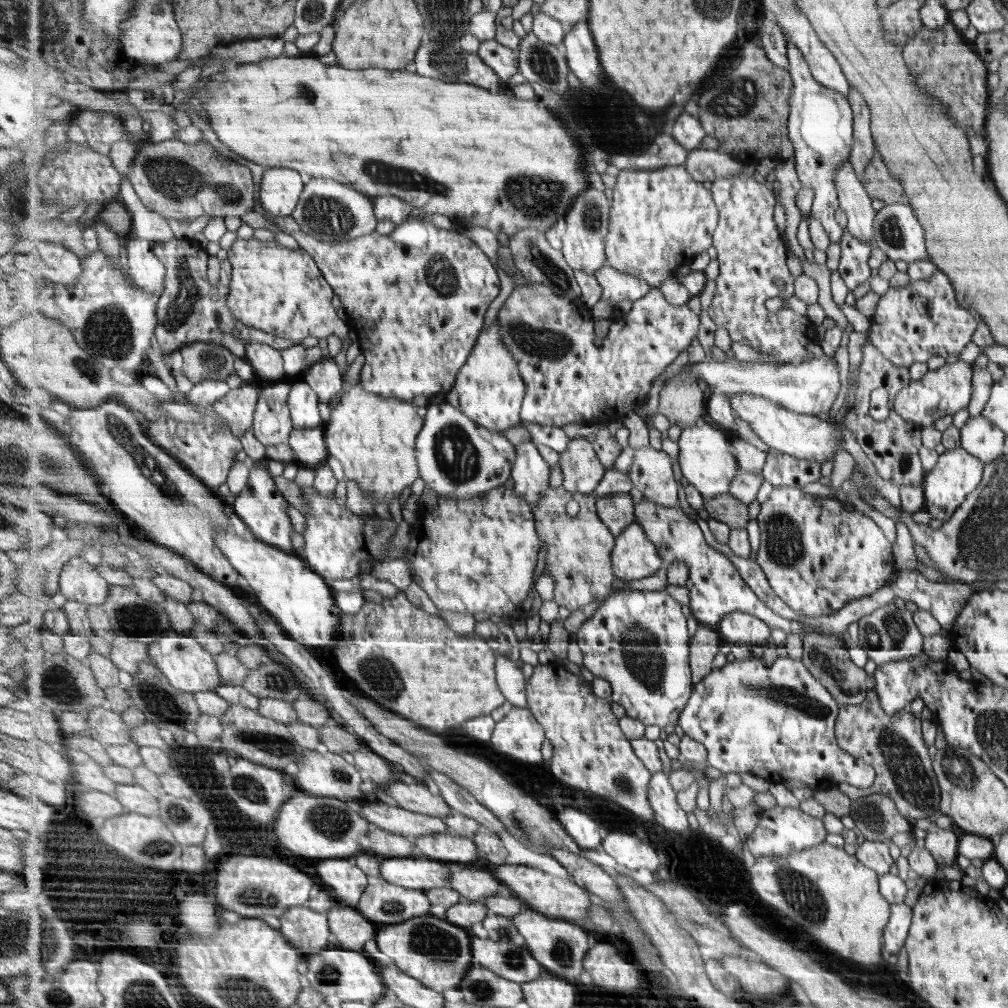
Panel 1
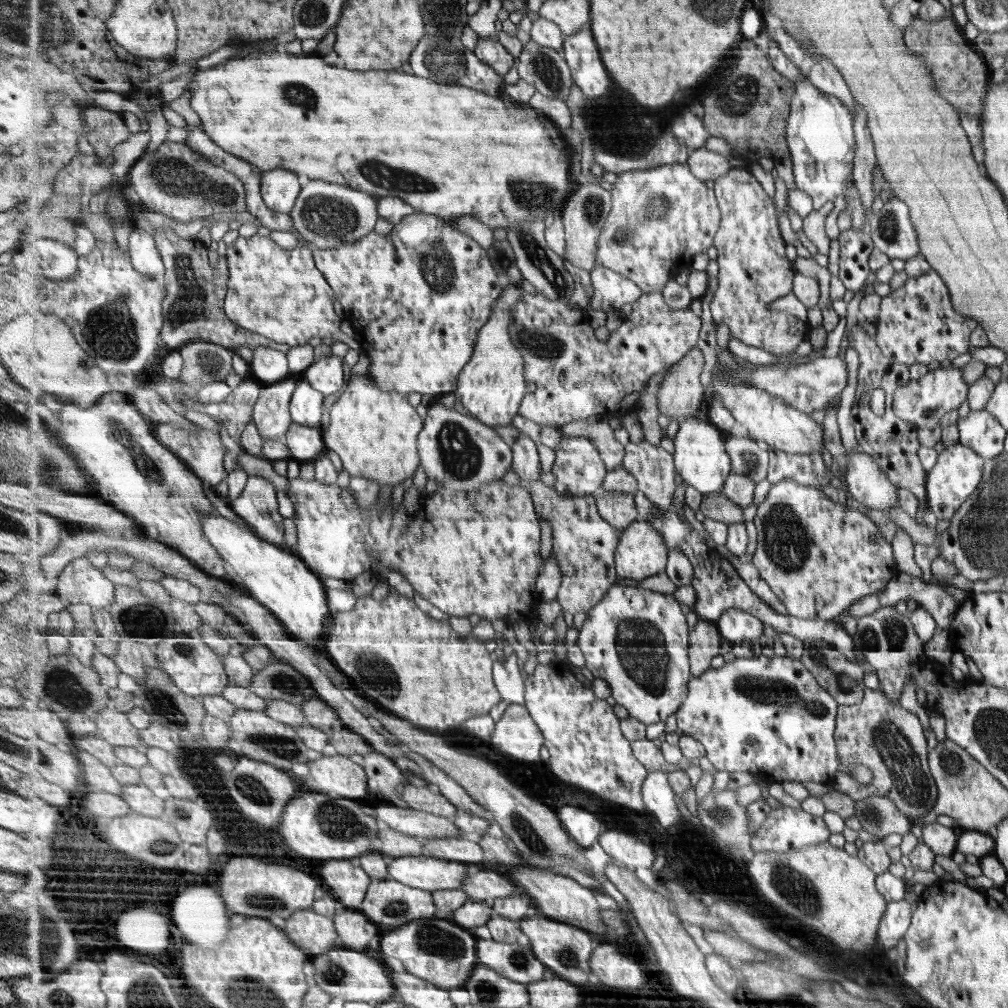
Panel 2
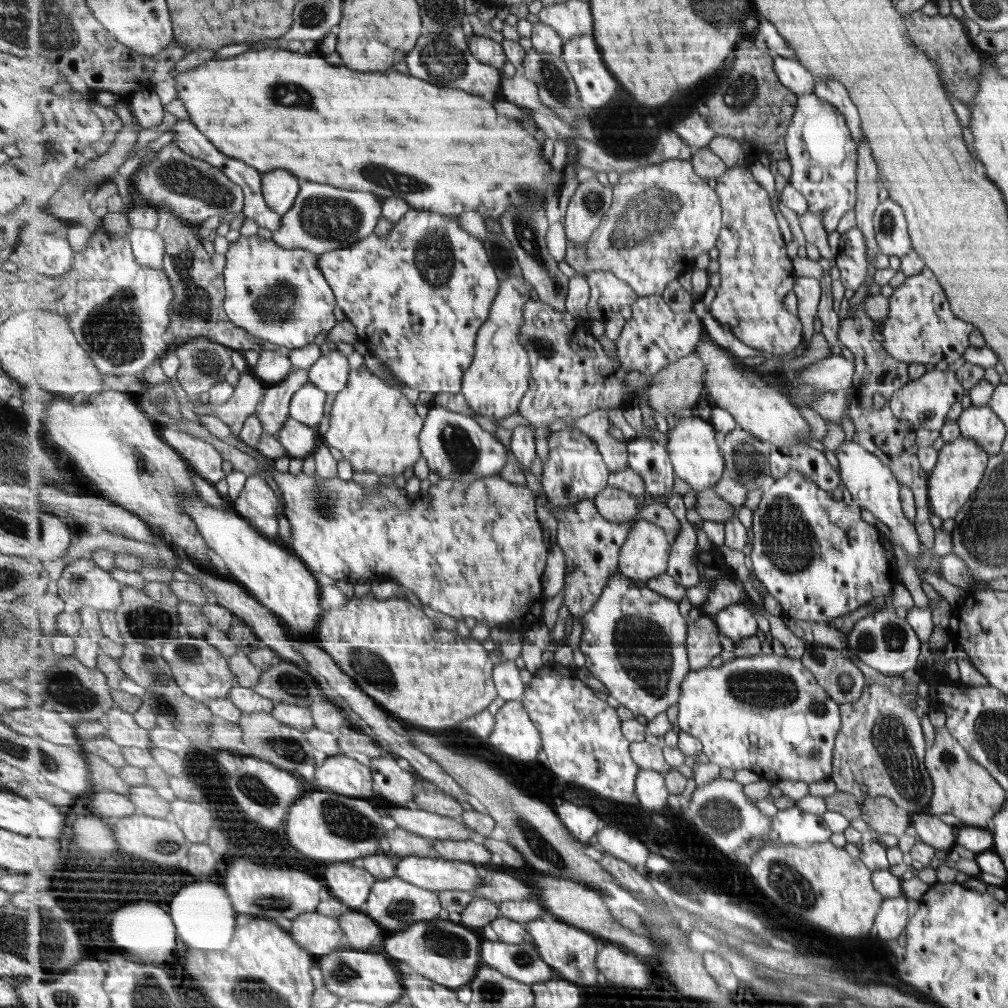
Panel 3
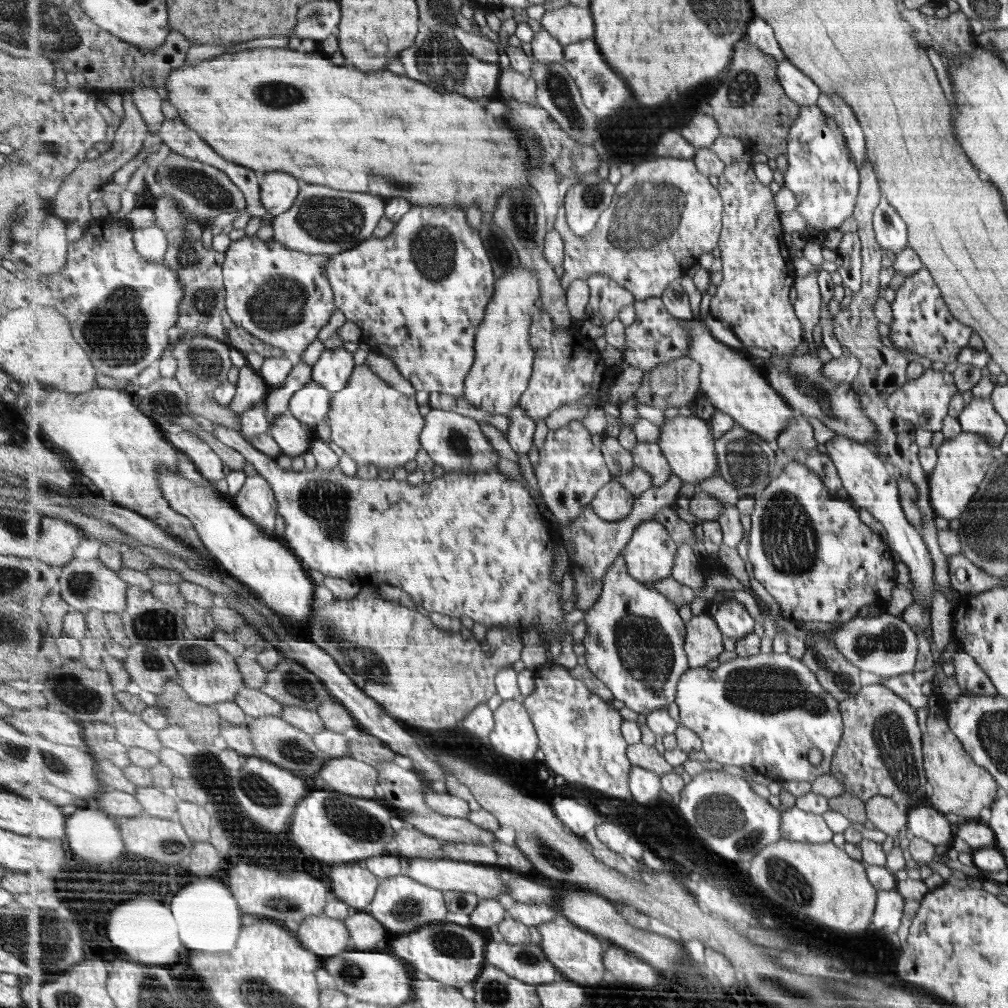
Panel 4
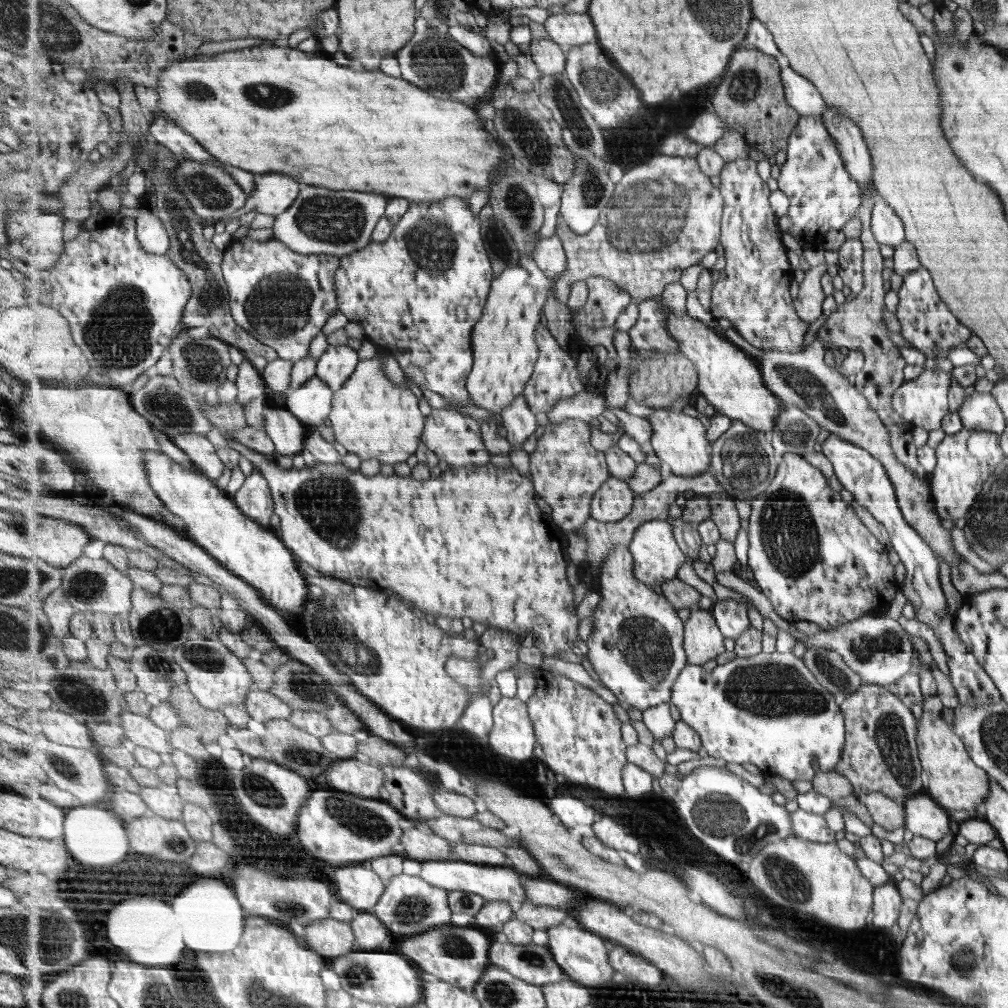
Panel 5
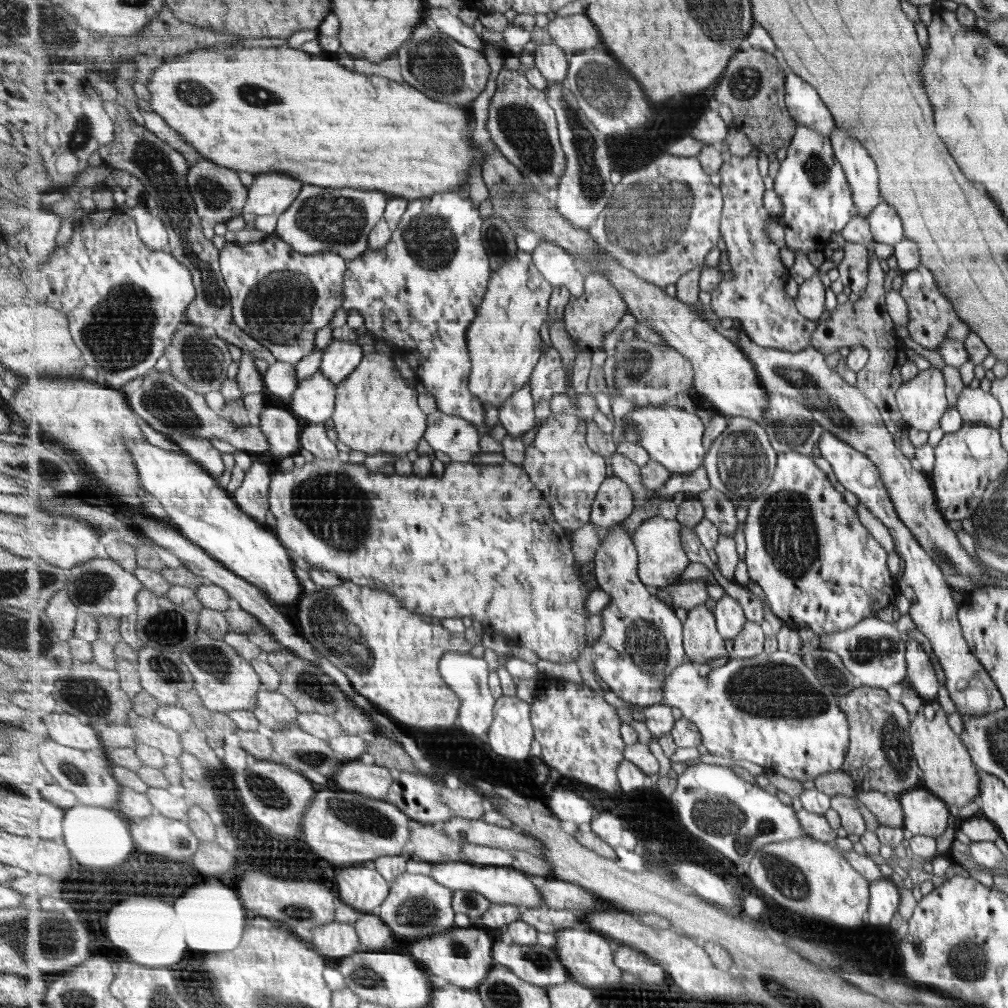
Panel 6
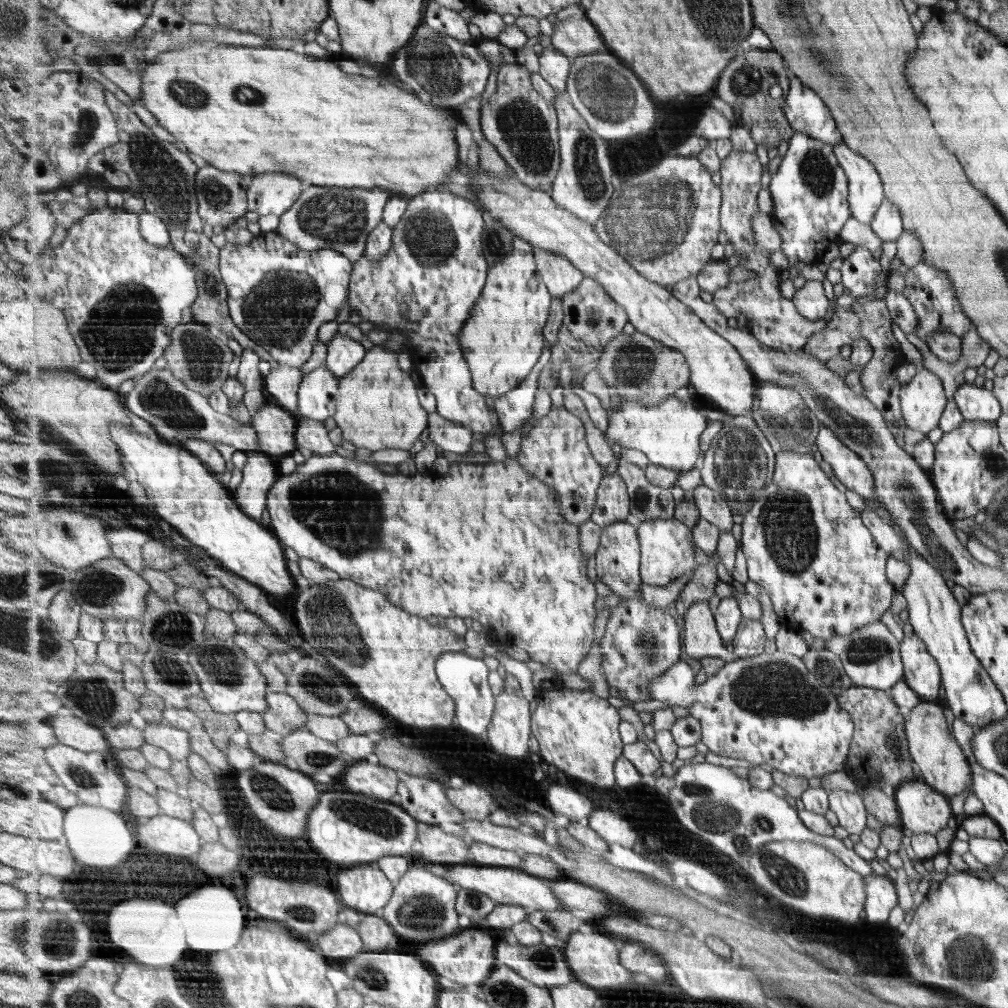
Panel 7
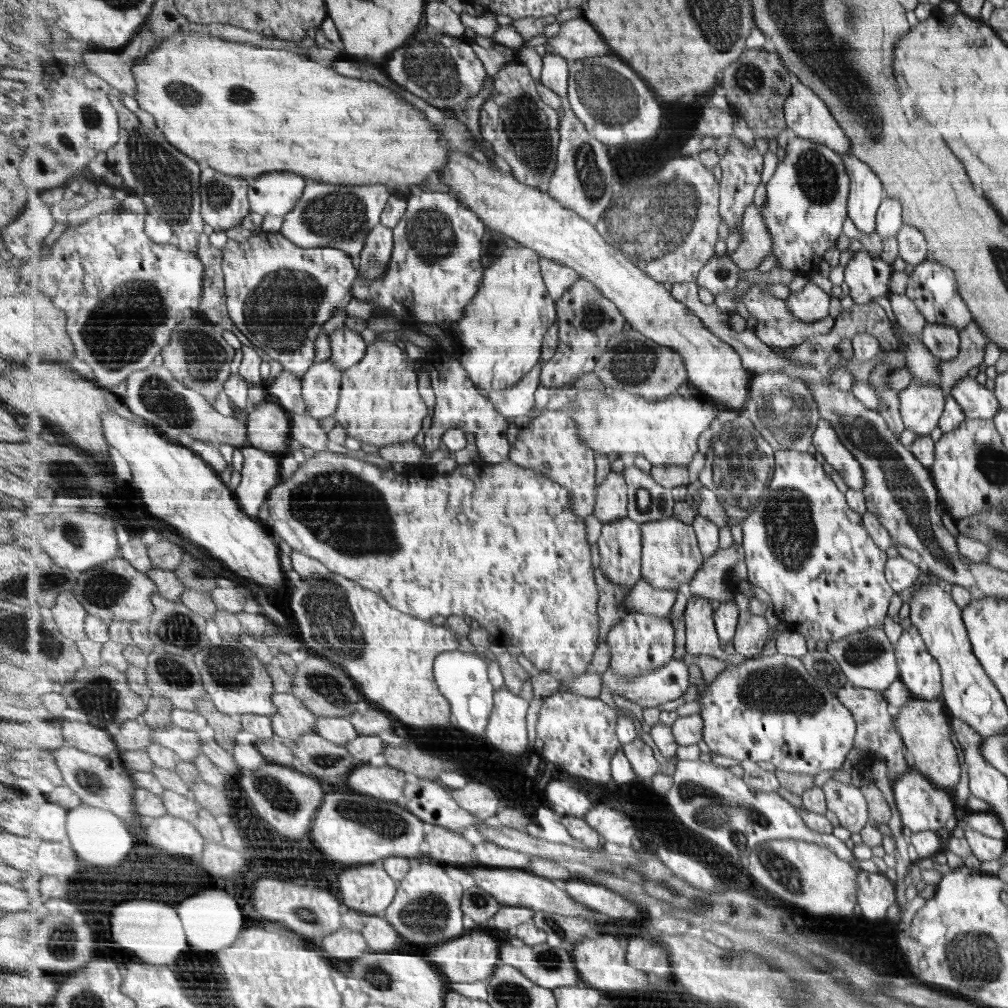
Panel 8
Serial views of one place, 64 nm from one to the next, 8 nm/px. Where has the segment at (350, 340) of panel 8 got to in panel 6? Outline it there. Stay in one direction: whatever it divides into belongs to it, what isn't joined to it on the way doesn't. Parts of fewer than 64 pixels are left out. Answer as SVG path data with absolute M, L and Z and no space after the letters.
M333 340L323 352L320 371L327 378L331 378L336 385L341 384L355 372L364 356L361 345L351 341Z

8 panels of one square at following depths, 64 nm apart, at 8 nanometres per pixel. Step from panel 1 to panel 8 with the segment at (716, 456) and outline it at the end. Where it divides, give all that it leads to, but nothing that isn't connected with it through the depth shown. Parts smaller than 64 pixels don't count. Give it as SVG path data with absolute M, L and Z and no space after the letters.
M581 388L574 394L573 411L569 415L577 421L581 441L593 452L617 452L629 461L635 455L643 455L654 466L689 466L699 451L701 435L717 422L715 409L721 408L702 396L685 398L675 393L651 402L625 390L599 392Z

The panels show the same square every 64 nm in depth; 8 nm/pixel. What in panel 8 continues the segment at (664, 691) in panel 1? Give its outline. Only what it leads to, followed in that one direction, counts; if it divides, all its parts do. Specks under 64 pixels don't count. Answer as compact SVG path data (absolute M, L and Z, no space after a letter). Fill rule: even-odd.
M629 518L605 523L602 526L602 536L598 543L599 569L610 582L616 583L621 589L633 589L642 580L644 542L641 526L641 523ZM627 610L623 621L617 621L606 637L611 654L609 666L621 678L633 680L669 665L675 658L675 626L669 617L648 616Z

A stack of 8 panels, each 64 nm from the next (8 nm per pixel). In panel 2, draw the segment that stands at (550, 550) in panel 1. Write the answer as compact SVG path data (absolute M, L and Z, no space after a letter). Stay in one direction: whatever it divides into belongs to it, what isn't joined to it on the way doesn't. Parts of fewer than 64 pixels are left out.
M533 482L530 487L536 503L536 514L551 526L551 553L560 566L561 585L557 592L563 611L572 615L590 611L612 590L618 572L615 554L620 542L621 532L611 527L600 516L596 506L596 494L577 497L563 495L557 489L545 486L543 482Z

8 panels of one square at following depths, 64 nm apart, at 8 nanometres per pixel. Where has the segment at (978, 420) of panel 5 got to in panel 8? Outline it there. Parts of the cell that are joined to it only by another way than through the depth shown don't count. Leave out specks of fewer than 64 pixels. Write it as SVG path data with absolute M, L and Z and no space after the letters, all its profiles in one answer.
M967 375L951 386L949 394L967 419L992 419L997 412L998 402L994 393Z

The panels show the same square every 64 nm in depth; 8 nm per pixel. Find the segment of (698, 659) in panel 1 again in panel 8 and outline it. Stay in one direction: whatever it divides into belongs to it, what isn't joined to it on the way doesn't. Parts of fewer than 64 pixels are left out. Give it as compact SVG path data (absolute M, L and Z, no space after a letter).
M691 597L688 600L685 613L687 657L709 655L722 661L725 666L739 666L745 661L759 658L761 653L752 657L743 657L737 652L731 655L723 650L714 619L716 610L713 610L713 607L713 603L707 598Z

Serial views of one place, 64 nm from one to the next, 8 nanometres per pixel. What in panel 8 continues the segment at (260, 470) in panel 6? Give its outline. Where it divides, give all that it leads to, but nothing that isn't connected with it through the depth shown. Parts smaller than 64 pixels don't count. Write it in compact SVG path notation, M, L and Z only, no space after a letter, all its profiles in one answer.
M289 438L285 453L269 452L252 445L241 449L244 457L242 481L235 492L237 500L248 516L257 519L257 514L265 500L268 500L269 493L281 482L282 457L297 452L301 447L305 446L299 440Z

